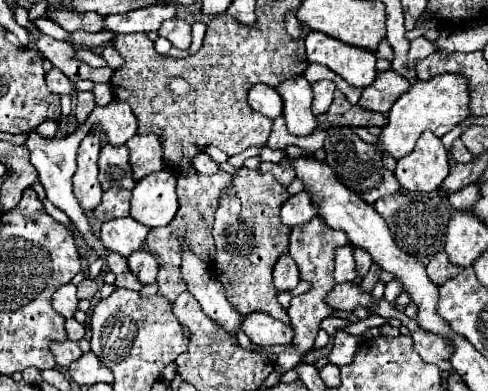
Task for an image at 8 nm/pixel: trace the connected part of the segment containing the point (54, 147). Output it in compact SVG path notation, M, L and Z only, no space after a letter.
M79 126L71 136L61 138L61 140L59 140L59 138L47 140L47 138L35 134L35 130L33 130L33 132L29 132L29 138L27 138L25 146L27 146L29 152L31 152L31 164L33 164L35 170L39 172L39 180L41 180L45 192L47 192L47 198L49 198L59 210L63 210L63 212L69 216L69 220L75 224L75 228L79 230L79 234L83 236L83 240L93 248L93 252L95 252L99 258L107 260L109 270L115 272L115 276L117 276L115 286L117 286L117 288L129 288L129 290L141 290L143 284L137 280L137 276L133 276L133 272L129 272L127 258L123 258L121 254L117 254L117 252L113 252L113 250L109 250L109 248L103 246L101 238L95 236L95 232L93 232L93 228L91 228L91 224L89 224L89 218L87 218L87 214L83 212L83 206L79 204L79 200L77 200L75 194L73 194L73 182L71 182L71 178L73 178L73 174L75 174L75 152L77 152L77 148L79 148L81 138L83 138L89 130L91 130L91 128Z

